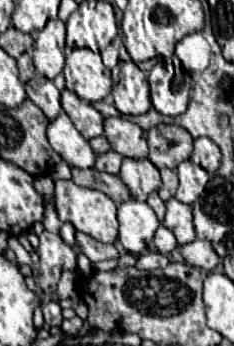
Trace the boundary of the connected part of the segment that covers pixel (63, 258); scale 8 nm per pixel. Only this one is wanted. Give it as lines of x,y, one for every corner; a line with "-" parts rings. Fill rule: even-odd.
43,231
39,235
37,253
39,253
39,259
41,259
37,285
45,293
53,293
57,289
57,281
59,281
61,271
77,267
77,255
61,239
61,235
55,235
55,233
49,233
49,231

